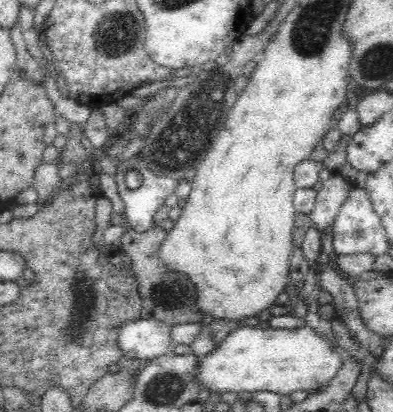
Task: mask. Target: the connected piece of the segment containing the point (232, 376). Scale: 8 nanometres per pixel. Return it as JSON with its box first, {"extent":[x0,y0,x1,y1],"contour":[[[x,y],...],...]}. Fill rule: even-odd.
{"extent":[197,326,345,395],"contour":[[[239,326],[233,329],[226,338],[210,353],[198,358],[197,381],[211,393],[270,391],[278,395],[289,395],[304,390],[314,393],[328,383],[338,374],[345,356],[337,349],[334,350],[324,337],[309,326],[298,329],[269,328],[262,329],[254,326]]]}

